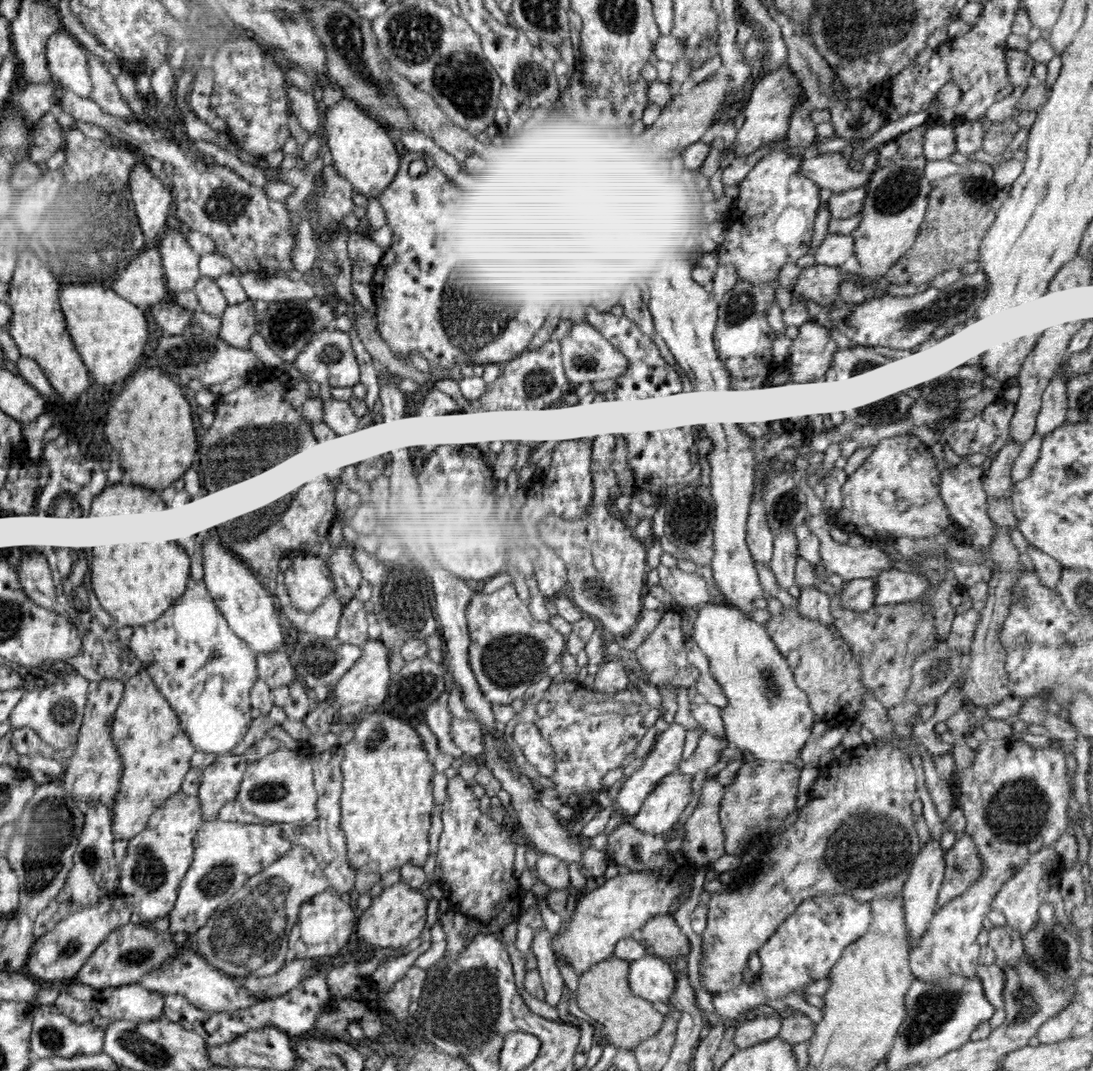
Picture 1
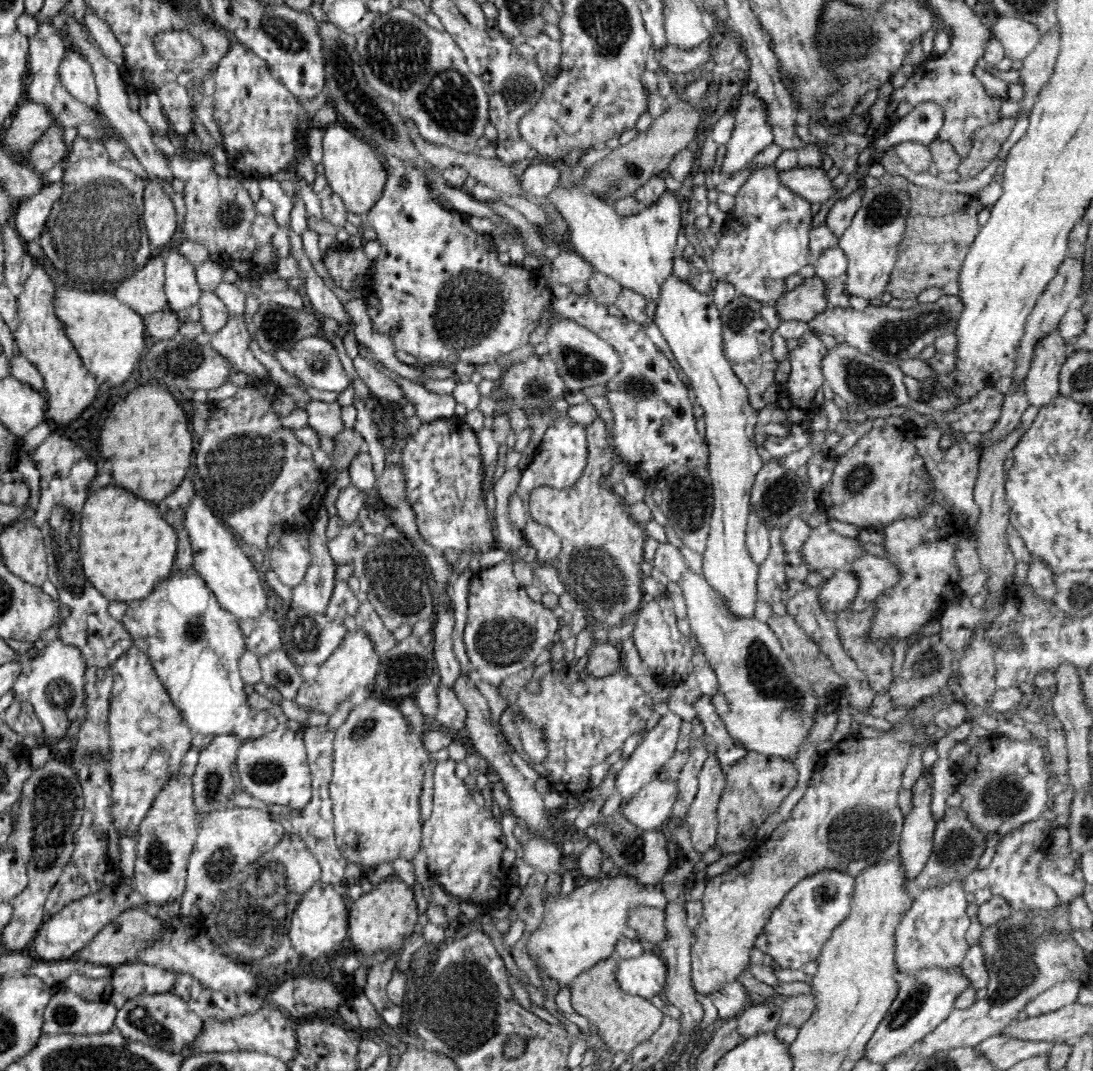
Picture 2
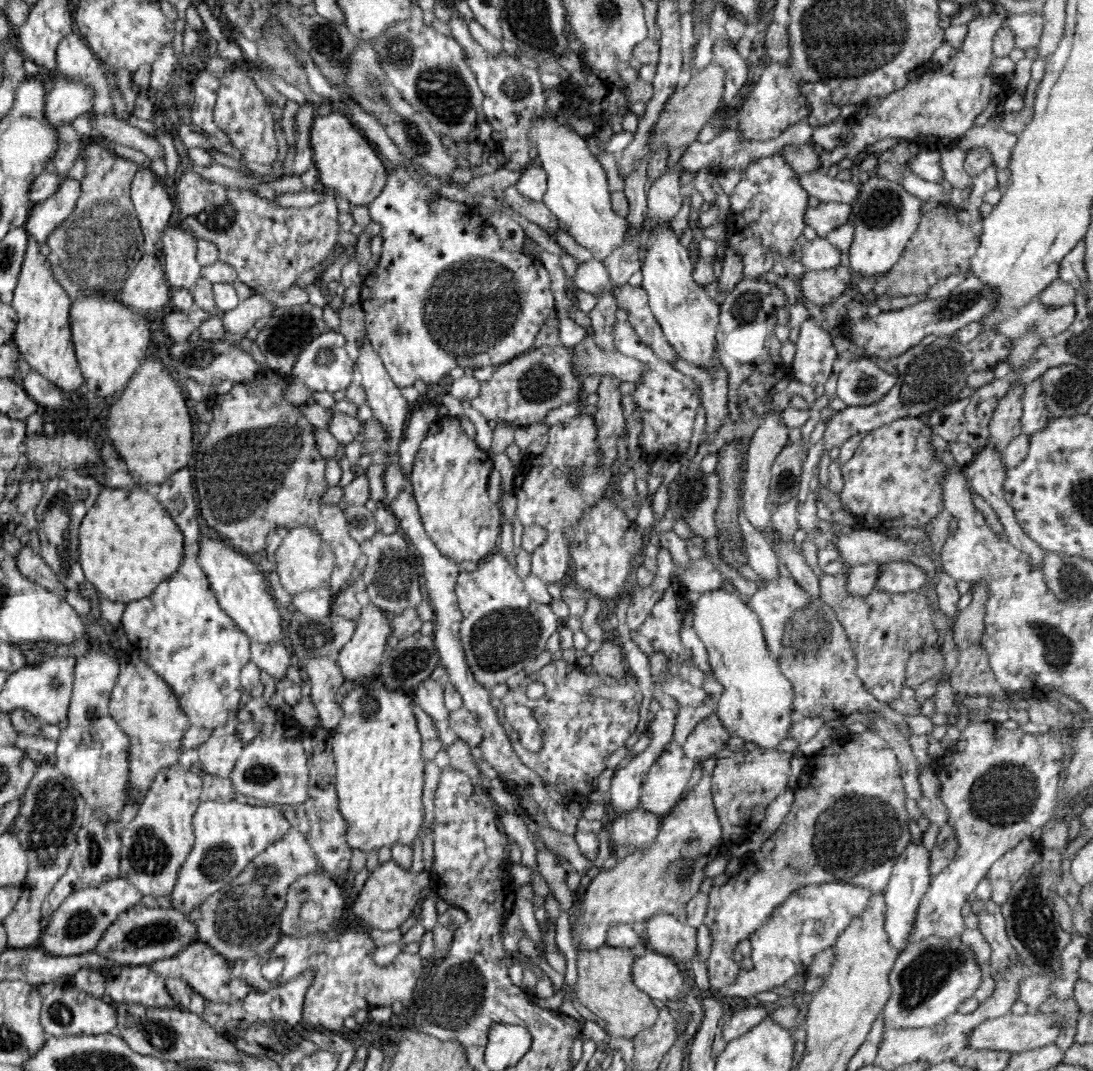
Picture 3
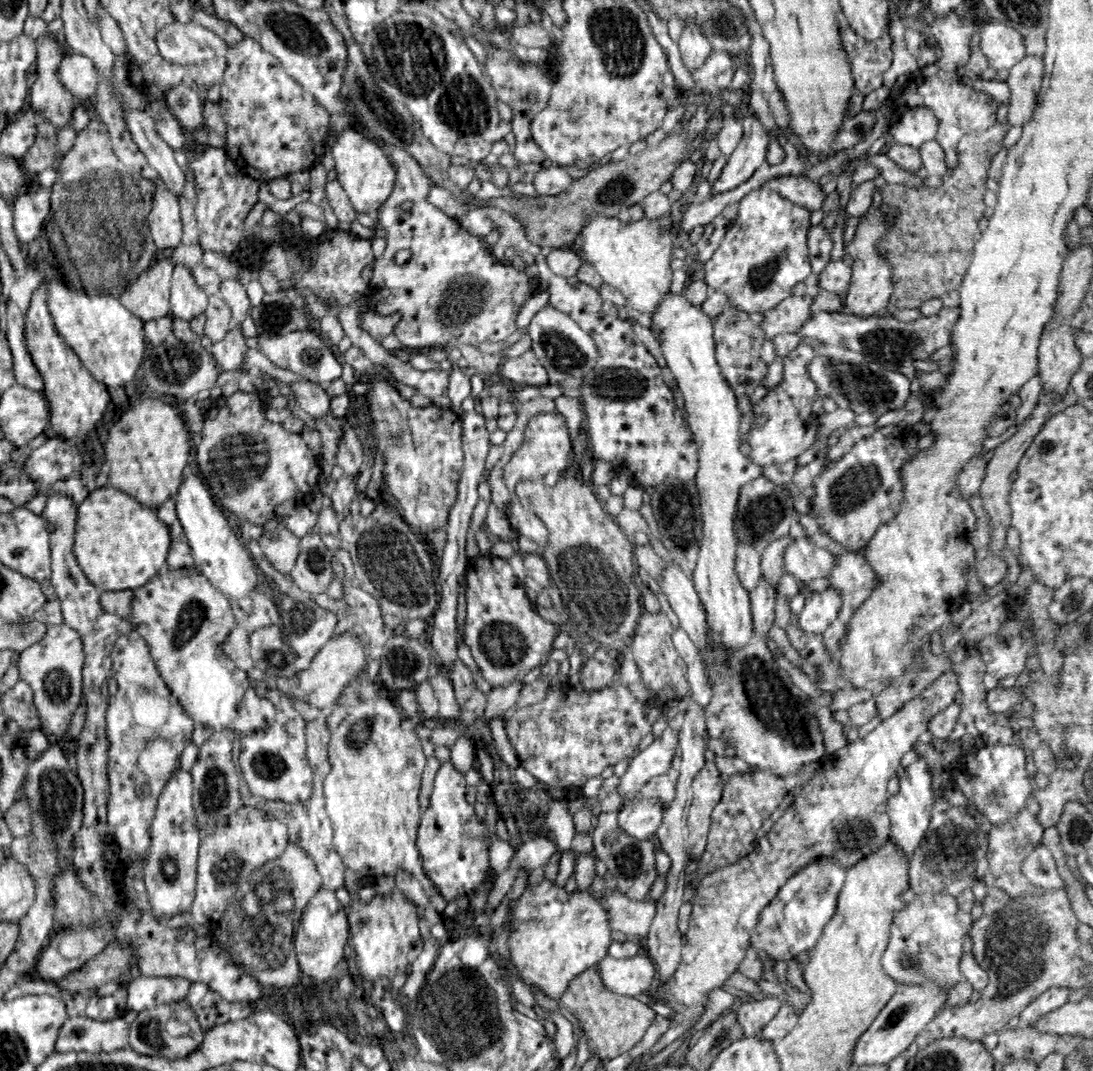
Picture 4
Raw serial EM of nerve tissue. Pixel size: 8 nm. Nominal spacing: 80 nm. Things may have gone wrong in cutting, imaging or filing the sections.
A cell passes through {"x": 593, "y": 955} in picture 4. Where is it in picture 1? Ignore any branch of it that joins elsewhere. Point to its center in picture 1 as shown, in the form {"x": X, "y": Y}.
{"x": 620, "y": 907}

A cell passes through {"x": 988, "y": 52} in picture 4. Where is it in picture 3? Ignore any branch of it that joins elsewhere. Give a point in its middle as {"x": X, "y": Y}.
{"x": 1028, "y": 30}

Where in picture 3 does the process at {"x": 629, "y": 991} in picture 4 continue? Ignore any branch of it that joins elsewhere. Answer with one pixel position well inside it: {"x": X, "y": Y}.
{"x": 655, "y": 974}

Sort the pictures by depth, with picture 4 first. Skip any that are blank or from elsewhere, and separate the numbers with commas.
4, 2, 1, 3

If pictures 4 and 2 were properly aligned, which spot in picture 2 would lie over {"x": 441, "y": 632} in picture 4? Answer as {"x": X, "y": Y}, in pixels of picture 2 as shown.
{"x": 442, "y": 638}

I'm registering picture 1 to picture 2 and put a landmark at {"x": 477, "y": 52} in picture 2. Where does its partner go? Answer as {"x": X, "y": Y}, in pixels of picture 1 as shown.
{"x": 493, "y": 39}

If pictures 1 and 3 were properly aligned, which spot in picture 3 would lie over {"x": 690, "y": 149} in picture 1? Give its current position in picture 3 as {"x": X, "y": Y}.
{"x": 683, "y": 153}

